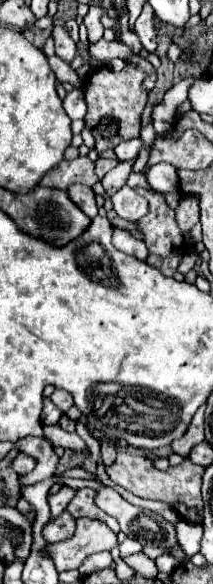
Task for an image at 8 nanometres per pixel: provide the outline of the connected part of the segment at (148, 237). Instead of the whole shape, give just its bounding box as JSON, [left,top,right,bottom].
[134,188,184,276]

